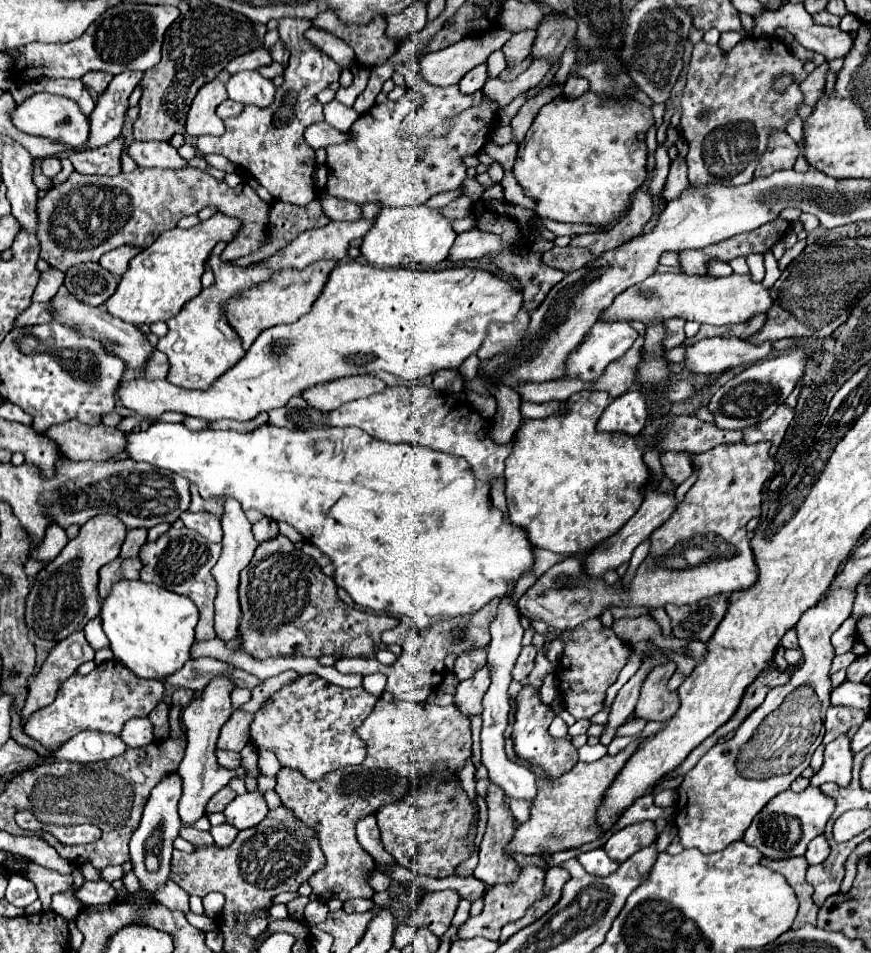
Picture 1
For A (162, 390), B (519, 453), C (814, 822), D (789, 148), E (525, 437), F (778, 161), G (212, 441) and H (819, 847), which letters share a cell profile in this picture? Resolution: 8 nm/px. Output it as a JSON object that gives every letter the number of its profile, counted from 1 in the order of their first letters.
{"A":1,"B":2,"C":3,"D":4,"E":2,"F":4,"G":5,"H":6}

